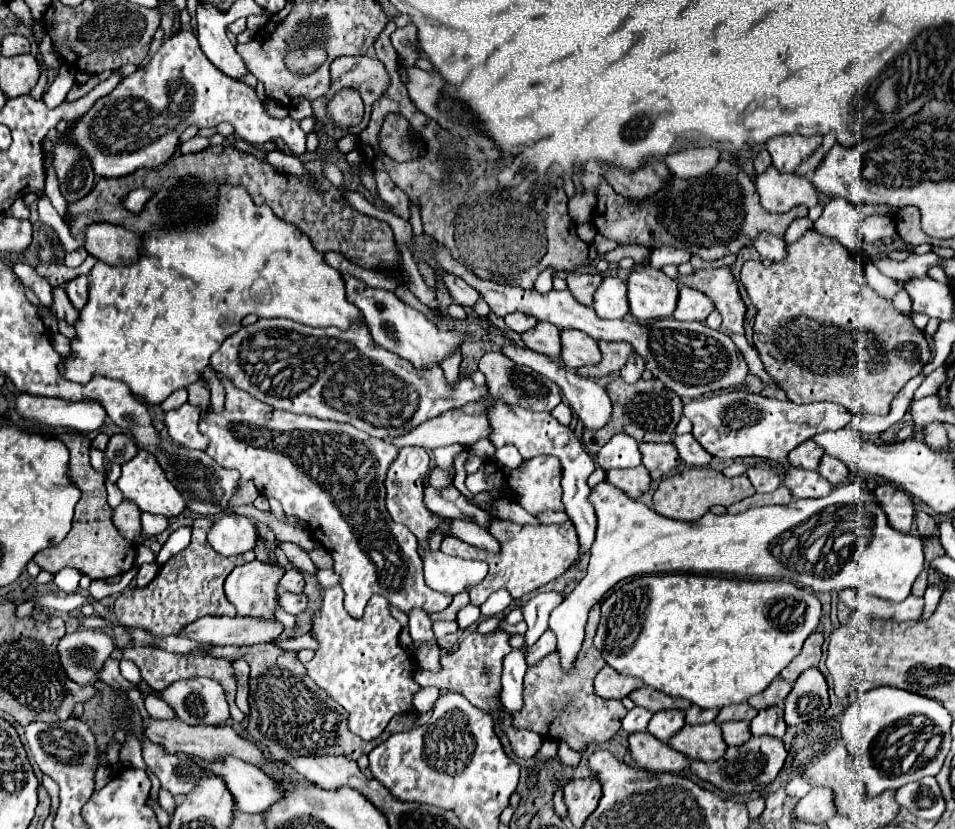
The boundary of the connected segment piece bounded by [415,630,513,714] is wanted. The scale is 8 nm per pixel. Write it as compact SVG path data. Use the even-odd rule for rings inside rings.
M495 630L489 634L471 632L461 640L461 646L449 656L441 658L443 670L439 674L431 674L427 670L417 670L415 680L419 686L435 686L439 690L451 690L463 694L475 708L481 708L485 714L493 714L499 710L499 692L501 692L501 670L503 658L513 652L509 644L509 634L503 630Z

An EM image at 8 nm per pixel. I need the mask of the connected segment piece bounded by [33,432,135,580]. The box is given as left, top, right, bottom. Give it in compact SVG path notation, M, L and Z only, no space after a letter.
M59 432L55 434L59 440L65 442L65 446L71 452L69 460L69 474L73 484L79 486L81 490L81 500L75 506L75 516L73 516L73 526L65 540L57 546L45 548L35 554L35 562L39 564L41 570L47 570L51 574L57 574L65 566L77 568L79 572L87 574L93 580L107 580L111 576L121 576L127 570L133 568L135 564L135 546L129 544L115 528L113 518L111 518L111 506L107 504L107 492L105 492L105 476L95 472L89 464L89 448L91 440L79 432Z

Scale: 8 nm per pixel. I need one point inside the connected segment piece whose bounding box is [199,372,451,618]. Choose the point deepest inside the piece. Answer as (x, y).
(331, 475)

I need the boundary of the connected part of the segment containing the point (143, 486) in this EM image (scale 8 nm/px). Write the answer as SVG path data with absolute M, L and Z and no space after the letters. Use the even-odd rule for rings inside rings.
M137 452L137 456L121 466L121 478L117 480L119 490L123 496L131 502L135 502L141 510L151 512L151 514L161 514L161 516L175 516L185 508L185 502L181 494L175 490L175 486L167 480L163 468L159 468L157 458L151 452Z

